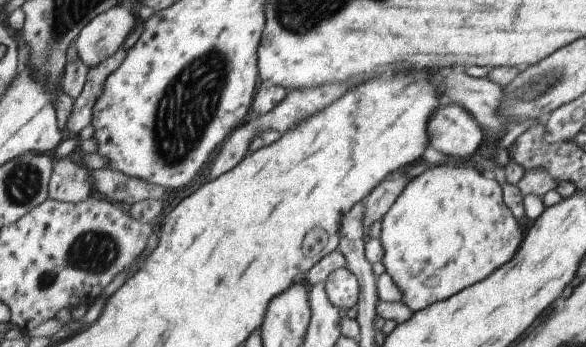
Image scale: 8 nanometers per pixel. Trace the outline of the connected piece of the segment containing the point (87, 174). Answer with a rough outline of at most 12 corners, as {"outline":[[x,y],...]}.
{"outline":[[56,160],[49,197],[80,203],[95,193],[91,171]]}

